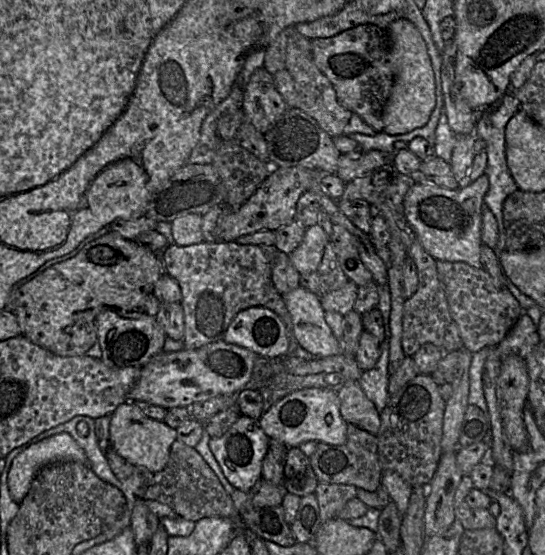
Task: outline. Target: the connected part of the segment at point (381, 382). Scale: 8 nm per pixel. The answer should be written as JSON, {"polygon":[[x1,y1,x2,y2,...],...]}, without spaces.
{"polygon":[[387,338,380,343,380,351,381,354,376,365,370,370,363,371,357,381,375,407,382,411,391,397,388,392,391,375,388,372,389,351]]}

